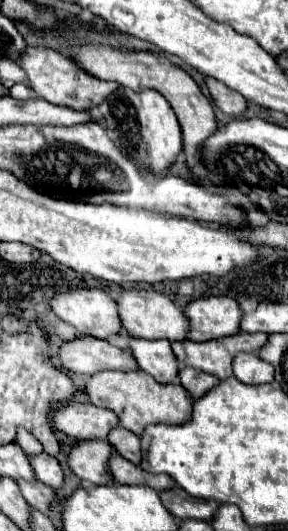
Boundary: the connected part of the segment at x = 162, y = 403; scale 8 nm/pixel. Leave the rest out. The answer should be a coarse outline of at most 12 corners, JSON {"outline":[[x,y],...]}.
{"outline":[[140,369],[98,371],[84,391],[136,435],[184,423],[192,399],[180,383]]}

